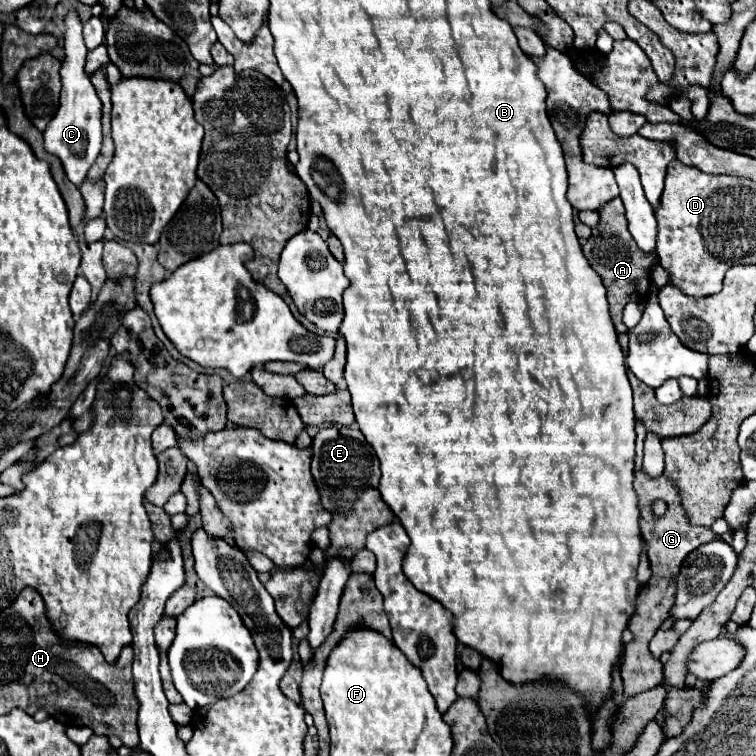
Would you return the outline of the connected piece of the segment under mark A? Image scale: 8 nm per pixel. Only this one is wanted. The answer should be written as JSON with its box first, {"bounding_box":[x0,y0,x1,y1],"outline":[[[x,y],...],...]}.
{"bounding_box":[582,197,658,333],"outline":[[[620,197],[612,199],[610,203],[606,203],[600,209],[600,223],[592,229],[592,235],[590,235],[590,239],[586,241],[586,245],[582,249],[584,249],[584,257],[588,259],[592,269],[602,277],[602,283],[608,291],[610,315],[612,315],[616,331],[626,333],[628,327],[622,321],[622,311],[624,311],[626,303],[632,297],[636,297],[638,289],[648,289],[652,267],[658,263],[656,251],[652,251],[652,255],[640,251],[640,247],[636,245],[636,241],[632,239],[632,235],[628,231],[626,211],[624,211],[624,205],[622,205]]]}

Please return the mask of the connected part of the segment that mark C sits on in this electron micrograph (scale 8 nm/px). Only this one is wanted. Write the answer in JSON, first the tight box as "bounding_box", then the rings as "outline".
{"bounding_box":[44,9,102,185],"outline":[[[70,9],[64,17],[66,33],[64,33],[64,51],[66,57],[62,61],[62,95],[60,95],[60,107],[52,121],[48,123],[44,131],[44,147],[48,153],[56,155],[66,171],[66,177],[80,185],[86,179],[88,169],[96,161],[100,147],[102,147],[102,101],[96,95],[96,89],[92,87],[92,81],[88,75],[84,75],[84,63],[86,63],[86,45],[82,39],[82,21],[78,17],[76,9]]]}

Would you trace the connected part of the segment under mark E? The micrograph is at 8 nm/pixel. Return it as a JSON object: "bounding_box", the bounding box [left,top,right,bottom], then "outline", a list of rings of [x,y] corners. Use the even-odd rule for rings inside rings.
{"bounding_box":[312,427,394,563],"outline":[[[324,427],[314,435],[312,447],[312,475],[320,489],[324,509],[334,515],[332,523],[328,525],[330,547],[326,551],[326,557],[340,555],[348,563],[358,549],[364,549],[368,533],[394,521],[392,509],[384,503],[378,491],[380,463],[372,447],[356,427]]]}

